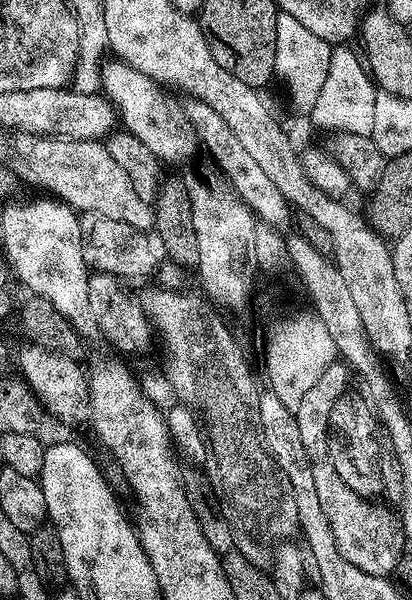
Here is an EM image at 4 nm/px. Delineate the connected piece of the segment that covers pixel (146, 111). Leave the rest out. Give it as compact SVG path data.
M118 58L108 59L103 65L101 88L117 107L122 127L141 138L141 142L145 142L145 146L149 146L149 150L153 150L164 165L183 164L194 158L198 148L200 150L201 137L195 131L193 122L189 122L183 113L180 97L153 78L141 74L141 70L133 70L133 66Z

